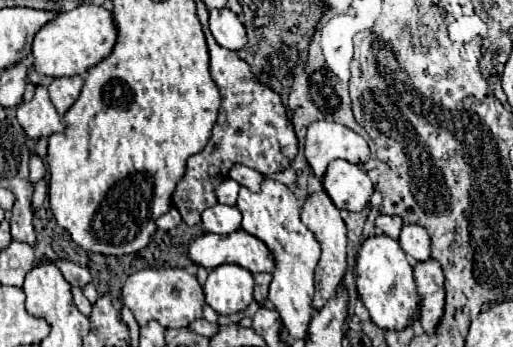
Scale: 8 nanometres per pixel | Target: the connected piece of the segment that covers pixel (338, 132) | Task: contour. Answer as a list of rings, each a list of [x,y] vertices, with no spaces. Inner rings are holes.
[[[319,120],[307,130],[305,158],[313,168],[313,174],[321,180],[327,166],[337,158],[353,164],[365,164],[369,160],[369,146],[353,130],[335,122]]]

